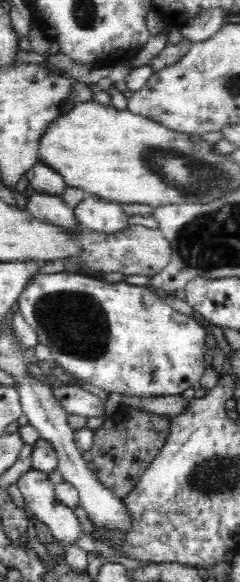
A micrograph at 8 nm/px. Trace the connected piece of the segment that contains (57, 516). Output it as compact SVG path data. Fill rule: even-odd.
M31 468L20 475L16 484L24 504L52 532L54 540L70 546L80 537L80 524L73 511L55 499L55 485L48 474Z

